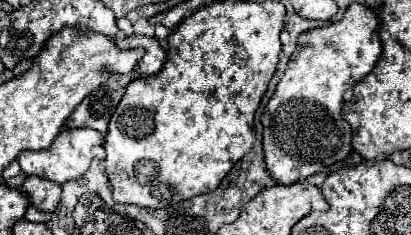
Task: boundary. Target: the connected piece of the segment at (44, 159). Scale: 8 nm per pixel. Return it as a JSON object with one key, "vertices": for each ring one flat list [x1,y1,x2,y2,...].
{"vertices":[[64,129,56,135,54,143,44,151,24,151,18,155,18,163,26,175,36,175,42,179,50,179,58,185,64,185,66,181,80,179,90,163,92,163,92,147,102,143,102,135,94,129]]}

